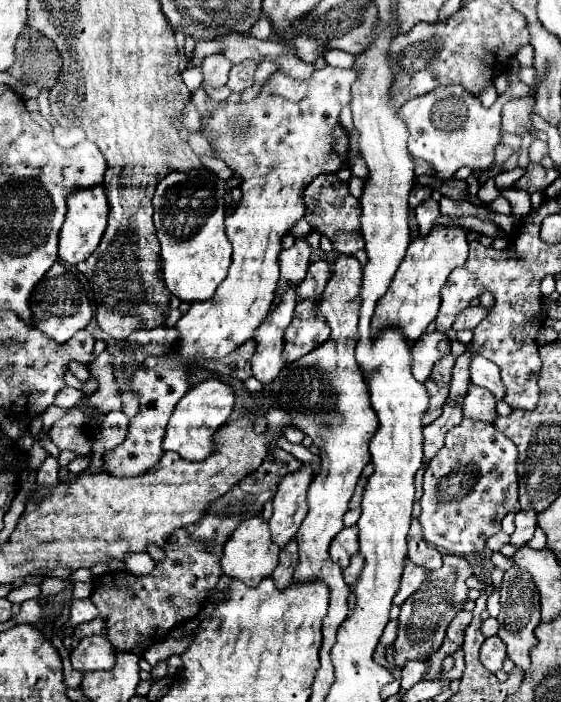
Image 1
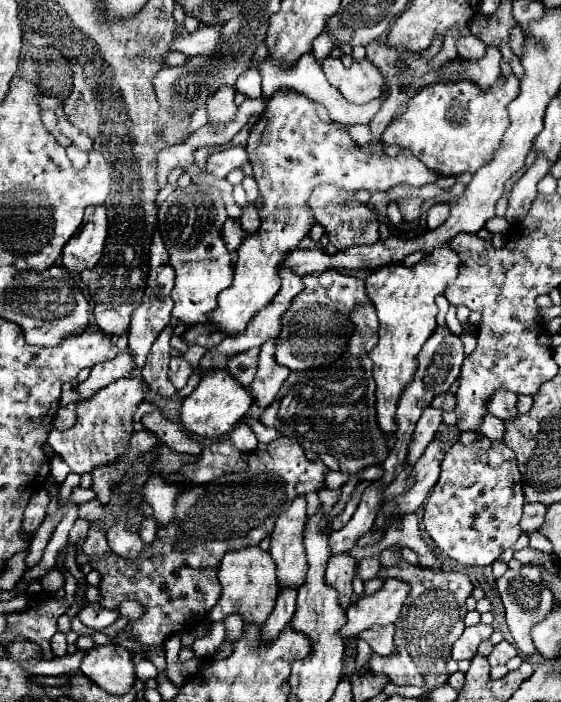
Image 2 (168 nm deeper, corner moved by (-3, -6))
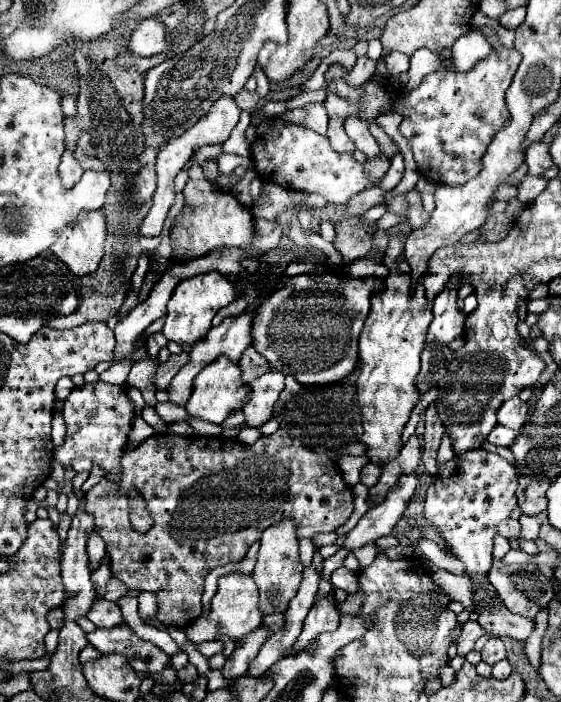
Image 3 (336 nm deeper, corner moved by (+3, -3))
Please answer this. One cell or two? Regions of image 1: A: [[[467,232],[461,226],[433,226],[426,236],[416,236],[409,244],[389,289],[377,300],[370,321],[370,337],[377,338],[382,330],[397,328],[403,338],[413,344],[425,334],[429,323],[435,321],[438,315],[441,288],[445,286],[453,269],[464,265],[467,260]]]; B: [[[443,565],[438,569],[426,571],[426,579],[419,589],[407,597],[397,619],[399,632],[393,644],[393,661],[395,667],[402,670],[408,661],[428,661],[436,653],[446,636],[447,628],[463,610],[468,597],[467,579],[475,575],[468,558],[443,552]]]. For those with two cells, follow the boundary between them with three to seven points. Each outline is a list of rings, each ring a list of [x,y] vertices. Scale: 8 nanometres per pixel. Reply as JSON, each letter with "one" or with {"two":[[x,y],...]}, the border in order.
{"A":"one","B":"one"}

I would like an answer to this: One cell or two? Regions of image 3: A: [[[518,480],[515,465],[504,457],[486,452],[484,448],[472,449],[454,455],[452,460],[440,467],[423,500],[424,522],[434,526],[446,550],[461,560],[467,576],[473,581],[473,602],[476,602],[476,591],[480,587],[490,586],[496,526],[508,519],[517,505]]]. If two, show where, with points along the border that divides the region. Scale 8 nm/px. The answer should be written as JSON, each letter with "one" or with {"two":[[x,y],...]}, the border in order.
{"A":"one"}

